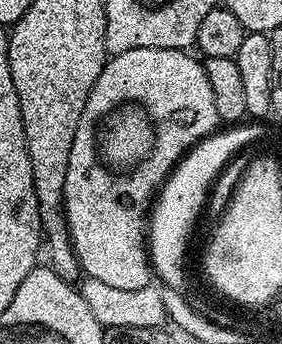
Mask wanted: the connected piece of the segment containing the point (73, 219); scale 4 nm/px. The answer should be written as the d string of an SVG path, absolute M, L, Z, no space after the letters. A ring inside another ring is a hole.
M141 47L141 48L140 48L140 49L138 49L138 50L137 50L137 51L125 51L125 52L124 52L124 53L117 53L117 54L114 54L114 56L112 56L112 57L111 57L111 58L110 58L110 60L108 60L108 63L107 63L107 66L106 66L106 67L104 67L104 68L103 68L103 70L102 70L102 71L101 71L101 75L100 75L100 76L99 76L99 78L98 78L98 79L97 79L97 83L93 83L93 91L89 91L89 99L88 99L88 100L87 100L87 102L86 102L86 103L85 103L85 111L81 111L81 123L80 123L80 124L79 124L79 126L78 126L78 127L77 127L77 135L76 135L76 136L75 136L75 138L74 138L74 139L73 139L73 151L69 151L69 175L65 175L65 199L64 199L64 200L63 200L63 209L64 209L64 211L66 211L66 212L67 212L67 230L68 230L68 231L69 231L69 235L70 235L70 236L71 236L71 242L72 242L72 243L73 243L73 251L74 251L74 252L75 252L75 254L76 254L76 255L77 255L77 259L78 259L78 260L79 260L79 268L80 268L80 270L82 270L82 272L83 272L83 273L84 273L84 274L86 274L86 276L88 276L88 277L92 277L92 278L93 278L93 279L101 279L101 283L106 283L106 284L107 284L107 286L109 286L109 287L118 287L118 289L120 289L120 290L121 290L121 291L137 291L137 290L138 290L138 289L140 289L140 288L141 288L141 287L145 287L145 286L146 286L146 285L149 285L149 284L152 284L152 281L153 281L153 266L152 266L152 263L151 263L151 259L150 259L150 256L149 256L149 241L148 241L148 238L147 238L147 237L146 237L146 236L145 236L145 234L146 234L146 233L147 233L147 232L148 232L148 229L149 229L149 214L150 214L150 212L151 212L151 210L152 210L152 208L153 208L153 202L154 202L154 201L155 201L155 200L156 200L156 197L157 197L157 186L158 186L158 185L159 185L159 184L160 184L160 181L161 181L161 178L163 178L163 179L166 179L166 178L168 178L168 177L170 177L170 175L171 175L171 170L172 170L172 169L174 169L174 168L175 168L175 166L176 166L176 165L178 165L178 164L179 164L179 162L180 162L180 161L182 161L182 160L183 160L183 158L184 158L184 156L185 156L185 154L186 154L186 153L187 153L187 152L188 152L188 150L190 150L190 149L191 149L191 148L192 148L192 146L194 146L194 145L195 145L195 144L196 144L196 142L198 142L198 141L199 141L199 140L200 140L200 139L202 139L202 138L205 138L205 137L209 137L209 136L211 136L211 134L212 134L212 133L214 133L214 132L216 132L216 129L217 129L217 126L218 126L218 125L219 125L219 124L220 124L220 119L219 119L219 116L218 116L218 115L217 115L217 103L213 103L213 87L209 87L209 75L205 75L205 71L204 71L204 70L203 70L203 61L202 61L202 60L200 60L200 58L199 58L199 57L198 57L198 56L195 56L195 57L196 57L196 58L195 58L195 57L190 57L190 56L191 56L191 55L192 55L192 54L191 54L191 53L190 53L190 52L187 52L187 51L184 51L184 50L181 50L181 49L158 49L158 48L157 48L157 47ZM146 129L148 129L148 131L149 131L149 132L151 132L151 133L155 133L155 134L153 134L153 135L152 135L152 137L151 137L151 141L152 141L152 145L151 145L151 153L152 153L152 155L153 155L153 156L155 156L155 157L156 157L156 159L157 159L157 160L159 160L159 173L160 173L160 175L161 175L161 176L160 176L160 177L158 177L158 175L157 175L157 174L155 174L155 169L154 169L154 167L153 167L153 166L151 166L151 161L150 161L150 159L149 159L149 158L147 158L147 157L143 157L143 156L145 156L145 155L146 155L146 153L147 153L147 149L146 149L146 147L145 147L145 146L143 146L143 145L127 145L127 146L125 146L125 147L124 147L124 149L122 149L122 147L121 147L121 146L119 146L119 144L121 144L121 143L122 143L122 141L123 141L123 137L135 137L135 136L137 136L137 135L138 135L138 133L143 133L143 132L145 132L145 131L146 131ZM106 141L112 141L112 143L113 143L113 144L115 144L115 146L113 146L113 147L112 147L112 149L111 149L111 157L112 157L112 159L113 159L113 160L115 160L115 161L119 161L119 160L121 160L121 159L122 159L122 157L123 157L123 153L124 153L124 155L125 155L125 156L127 156L127 157L128 157L128 159L129 159L129 160L131 160L131 161L135 161L135 160L137 160L137 159L138 159L138 157L143 157L143 158L141 158L141 159L140 159L140 161L139 161L139 165L140 165L140 169L131 169L131 170L129 170L129 171L128 171L128 173L114 173L114 171L113 171L113 170L111 170L111 169L106 169L106 167L105 167L105 166L103 166L103 161L102 161L102 159L101 159L101 158L99 158L99 156L101 156L101 155L102 155L102 153L103 153L103 144L105 144L105 143L106 143Z

